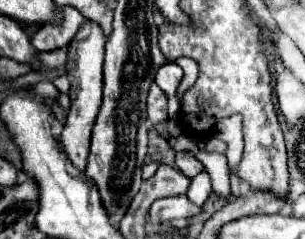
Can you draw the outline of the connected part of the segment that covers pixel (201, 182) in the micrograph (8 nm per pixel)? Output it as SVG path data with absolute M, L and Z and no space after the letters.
M202 171L198 177L192 179L192 183L190 183L188 191L186 191L186 197L188 197L194 205L200 205L200 207L202 207L202 205L206 203L206 199L208 199L210 193L212 193L210 177L208 177L206 171Z

